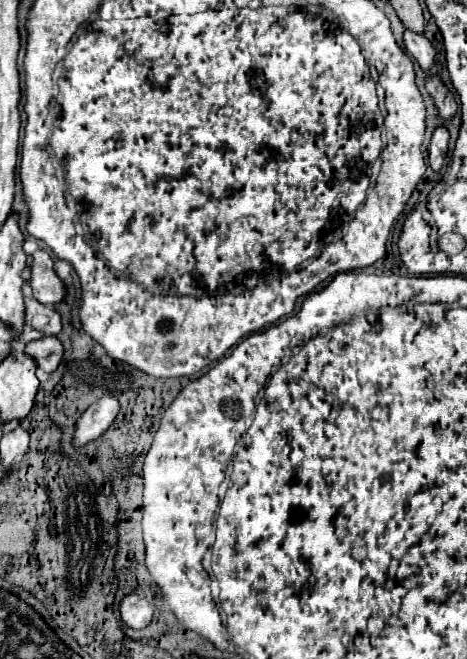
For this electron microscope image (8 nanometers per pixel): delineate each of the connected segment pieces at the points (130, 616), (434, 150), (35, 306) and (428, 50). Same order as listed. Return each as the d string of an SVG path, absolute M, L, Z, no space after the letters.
M130 593L120 601L120 621L130 629L142 629L152 621L152 607L146 599Z
M444 125L436 127L432 139L430 139L430 155L428 155L428 161L430 161L430 167L434 171L440 171L442 165L444 165L444 159L446 159L446 153L448 153L448 129Z
M28 283L24 285L22 291L24 291L24 305L26 305L24 329L36 329L36 331L46 333L46 335L58 335L58 331L62 329L60 315L52 307L38 303L32 297L32 291L30 291Z
M406 29L406 31L404 31L404 47L406 47L408 53L420 63L422 69L430 69L436 53L434 53L434 49L432 49L432 43L430 43L424 35Z

